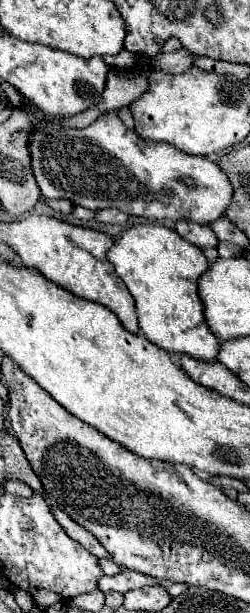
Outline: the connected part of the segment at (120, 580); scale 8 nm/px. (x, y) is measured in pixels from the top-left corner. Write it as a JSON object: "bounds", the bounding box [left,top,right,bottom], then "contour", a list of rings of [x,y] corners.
{"bounds":[99,570,161,594],"contour":[[[123,570],[115,576],[101,576],[99,580],[99,590],[101,592],[109,592],[109,590],[117,590],[121,594],[133,590],[133,588],[141,588],[141,586],[151,586],[151,584],[161,584],[159,580],[153,580],[145,574],[137,574],[131,570]]]}

